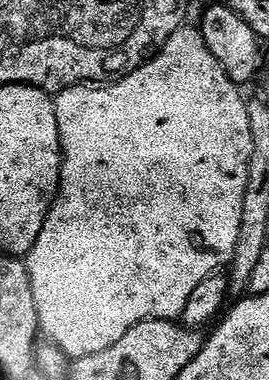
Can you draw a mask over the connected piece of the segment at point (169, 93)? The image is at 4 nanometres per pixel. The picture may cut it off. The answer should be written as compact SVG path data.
M183 24L176 32L172 32L172 36L163 44L162 49L138 70L131 70L129 74L124 74L121 78L111 81L109 84L73 86L60 91L54 98L56 124L60 128L60 140L62 141L62 182L58 186L58 196L54 199L54 206L44 220L44 228L40 228L40 236L24 261L28 276L32 280L32 296L36 300L36 312L38 313L38 325L41 333L45 337L47 334L50 337L47 339L57 346L66 355L67 359L73 360L84 356L92 356L96 352L104 352L104 348L112 348L112 344L116 344L116 340L121 340L124 337L124 332L131 330L138 322L150 322L154 318L177 319L184 312L184 304L188 304L188 296L192 296L196 284L217 275L221 266L222 269L229 267L231 260L234 258L236 240L240 237L240 216L244 216L244 192L248 188L248 160L252 156L252 124L248 124L248 102L247 99L242 99L243 91L226 75L224 68L220 68L220 60L216 60L216 56L212 56L212 52L208 52L208 44L204 44L201 29L197 25L190 25Z

